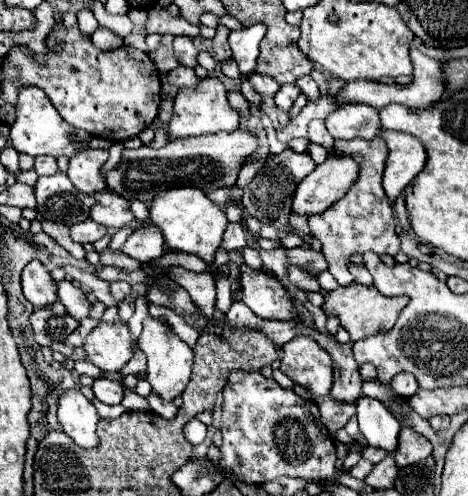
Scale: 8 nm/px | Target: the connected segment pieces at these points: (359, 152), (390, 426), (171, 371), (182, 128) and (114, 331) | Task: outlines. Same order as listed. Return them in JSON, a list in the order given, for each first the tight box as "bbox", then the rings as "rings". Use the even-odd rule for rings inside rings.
[{"bbox":[309,136,399,286],"rings":[[[379,136],[371,140],[363,140],[363,138],[353,138],[347,142],[337,140],[335,152],[361,160],[359,178],[353,182],[345,198],[341,198],[337,204],[333,204],[321,214],[309,216],[309,228],[311,228],[311,234],[317,236],[323,244],[323,254],[329,262],[329,272],[335,276],[335,280],[341,286],[349,286],[353,282],[353,276],[347,270],[347,262],[349,262],[347,256],[353,252],[363,254],[367,250],[377,252],[377,254],[395,256],[399,252],[399,236],[395,232],[395,216],[393,216],[391,202],[385,196],[385,190],[381,184],[385,160],[387,160],[385,140]]]},{"bbox":[355,396,401,454],"rings":[[[361,396],[355,402],[355,406],[357,406],[359,430],[365,436],[367,444],[373,446],[373,448],[381,448],[389,454],[395,452],[401,422],[379,400]]]},{"bbox":[137,318,193,402],"rings":[[[147,318],[143,320],[143,332],[137,340],[137,346],[145,352],[147,356],[147,374],[145,378],[153,386],[153,392],[159,394],[165,402],[173,402],[181,392],[185,390],[189,376],[191,376],[191,366],[193,366],[193,350],[163,322],[157,318]]]},{"bbox":[169,74,239,138],"rings":[[[211,74],[203,78],[197,88],[183,88],[175,98],[175,112],[169,122],[169,134],[173,138],[187,138],[205,132],[233,132],[239,126],[239,114],[227,102],[227,90],[223,82]]]},{"bbox":[83,322,135,372],"rings":[[[101,322],[85,338],[83,350],[87,354],[87,360],[91,364],[95,364],[99,370],[119,372],[133,356],[135,344],[131,342],[131,334],[129,334],[127,324]]]}]

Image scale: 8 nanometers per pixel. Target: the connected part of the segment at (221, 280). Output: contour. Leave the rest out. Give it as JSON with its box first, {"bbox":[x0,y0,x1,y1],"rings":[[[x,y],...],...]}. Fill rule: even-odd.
{"bbox":[213,269,233,315],"rings":[[[218,269],[213,274],[216,285],[216,306],[226,315],[233,303],[231,284],[229,278],[226,275],[220,274]]]}

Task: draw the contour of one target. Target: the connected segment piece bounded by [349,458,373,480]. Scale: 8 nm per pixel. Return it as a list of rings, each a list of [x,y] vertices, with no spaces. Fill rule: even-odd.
[[[361,458],[361,460],[359,460],[359,462],[349,470],[349,473],[353,477],[361,478],[361,480],[363,480],[363,478],[365,478],[365,476],[371,472],[371,468],[373,468],[373,464],[371,464],[369,460]]]

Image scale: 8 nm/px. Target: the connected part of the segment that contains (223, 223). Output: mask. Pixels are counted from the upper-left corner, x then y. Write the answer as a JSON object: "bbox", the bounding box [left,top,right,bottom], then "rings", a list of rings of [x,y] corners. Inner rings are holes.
{"bbox":[149,188,229,262],"rings":[[[169,188],[165,192],[159,192],[149,206],[149,220],[157,228],[161,228],[171,250],[195,254],[205,262],[213,262],[215,252],[221,244],[221,236],[229,224],[225,214],[199,188]]]}

